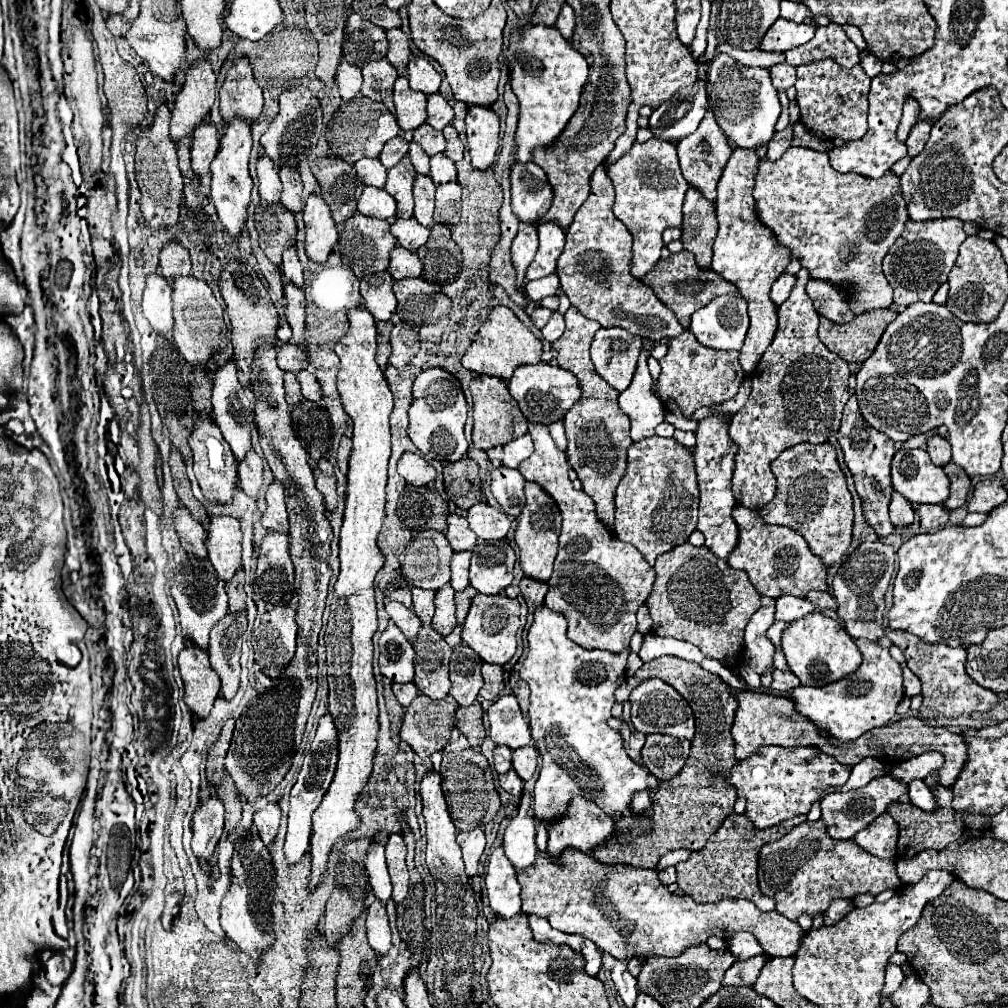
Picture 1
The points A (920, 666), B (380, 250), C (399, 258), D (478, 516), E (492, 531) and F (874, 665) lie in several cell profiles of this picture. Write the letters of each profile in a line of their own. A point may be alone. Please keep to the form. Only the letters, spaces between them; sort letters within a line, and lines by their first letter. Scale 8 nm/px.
A
B
C
D E
F

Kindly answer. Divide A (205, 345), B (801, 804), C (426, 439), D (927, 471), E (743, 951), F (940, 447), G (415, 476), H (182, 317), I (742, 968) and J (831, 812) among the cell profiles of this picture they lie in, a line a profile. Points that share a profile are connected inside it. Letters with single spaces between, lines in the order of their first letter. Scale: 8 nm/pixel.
A H
B
C
D
E
F
G
I
J

